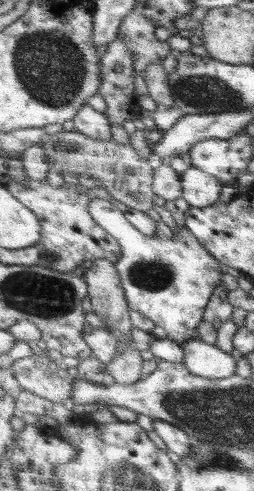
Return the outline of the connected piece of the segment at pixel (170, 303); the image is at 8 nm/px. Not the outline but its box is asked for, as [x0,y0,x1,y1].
[91,198,222,344]

